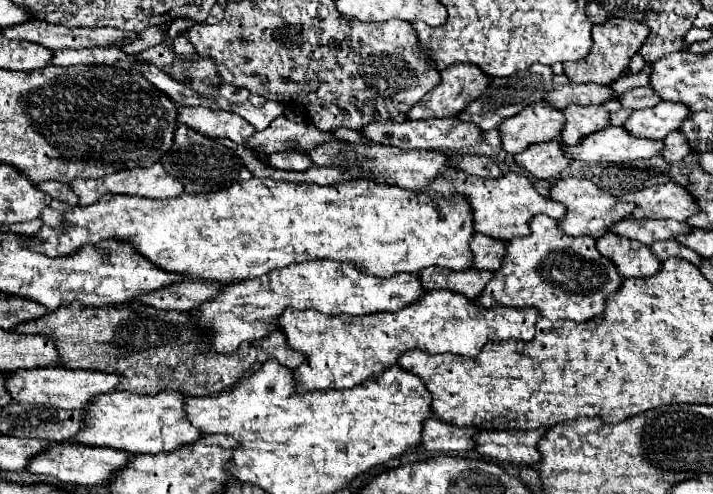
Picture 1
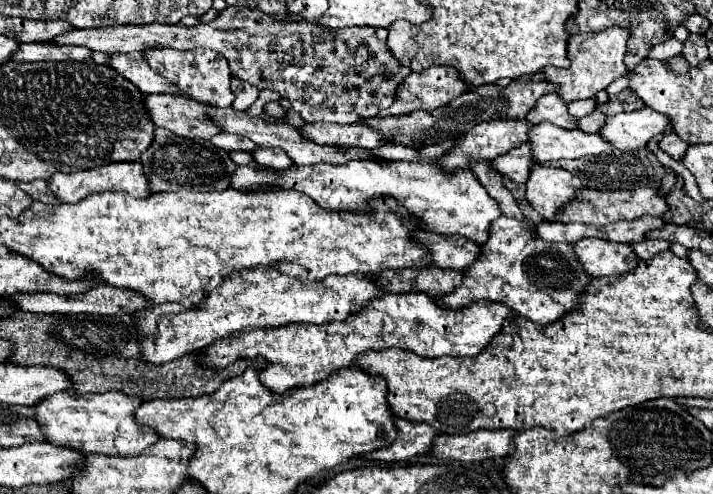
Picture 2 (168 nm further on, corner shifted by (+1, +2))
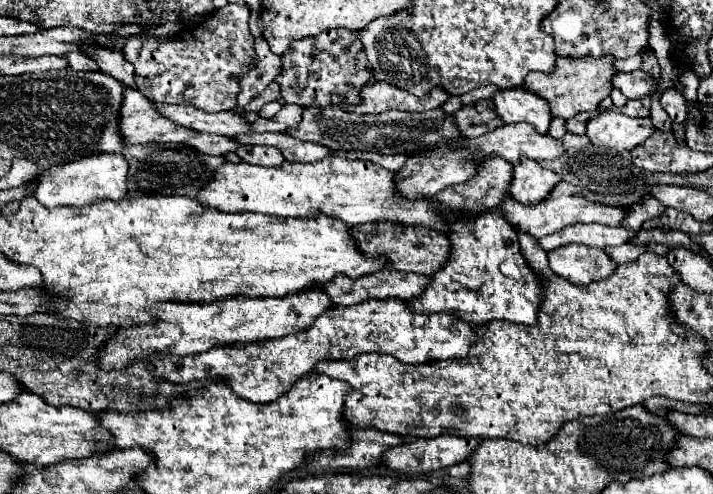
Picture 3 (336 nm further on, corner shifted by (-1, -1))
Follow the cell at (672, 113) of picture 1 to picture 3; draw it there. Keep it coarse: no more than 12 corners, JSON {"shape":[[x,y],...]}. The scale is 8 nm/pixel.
{"shape":[[602,110],[586,122],[594,146],[632,150],[650,118]]}

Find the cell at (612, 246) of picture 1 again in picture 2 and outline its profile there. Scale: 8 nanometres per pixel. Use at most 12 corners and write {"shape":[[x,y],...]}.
{"shape":[[596,237],[574,249],[592,277],[628,273],[640,263],[630,245]]}

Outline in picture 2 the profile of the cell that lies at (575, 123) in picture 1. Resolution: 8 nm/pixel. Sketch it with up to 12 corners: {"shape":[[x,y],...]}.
{"shape":[[560,95],[542,97],[526,115],[532,123],[550,121],[562,129],[578,127]]}

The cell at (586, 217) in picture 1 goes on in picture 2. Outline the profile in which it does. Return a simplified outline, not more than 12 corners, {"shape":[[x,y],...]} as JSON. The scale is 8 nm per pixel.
{"shape":[[534,163],[526,199],[554,223],[584,185],[570,171]]}

